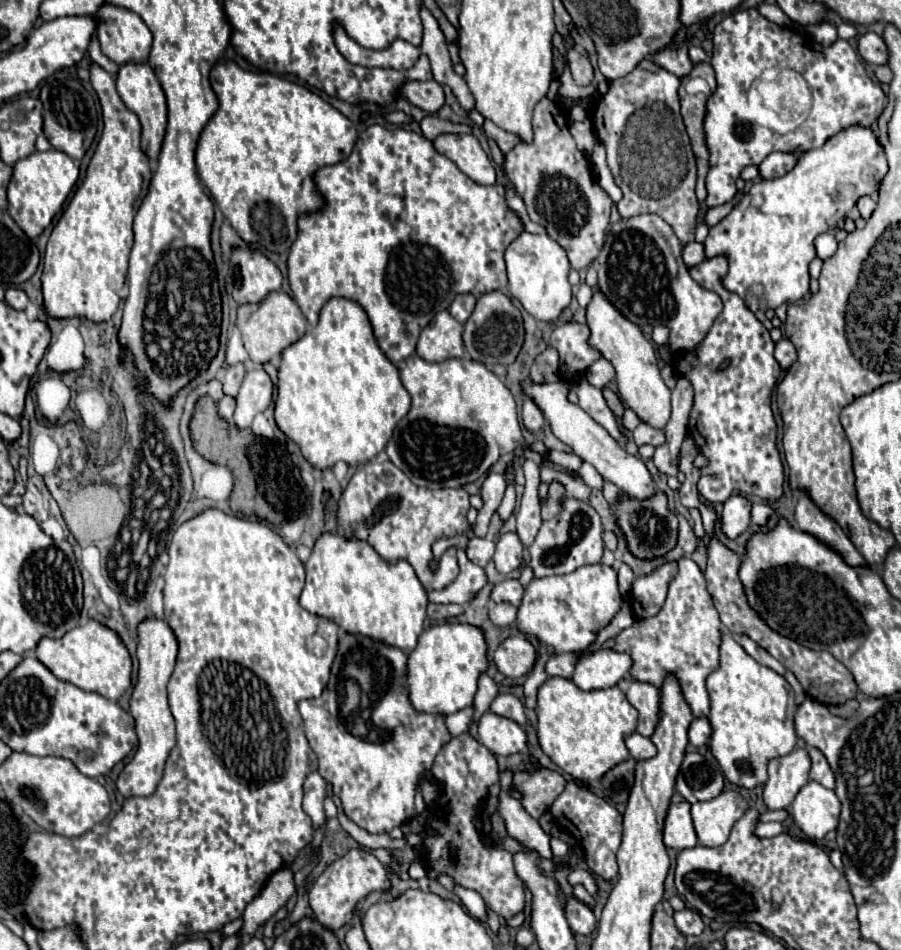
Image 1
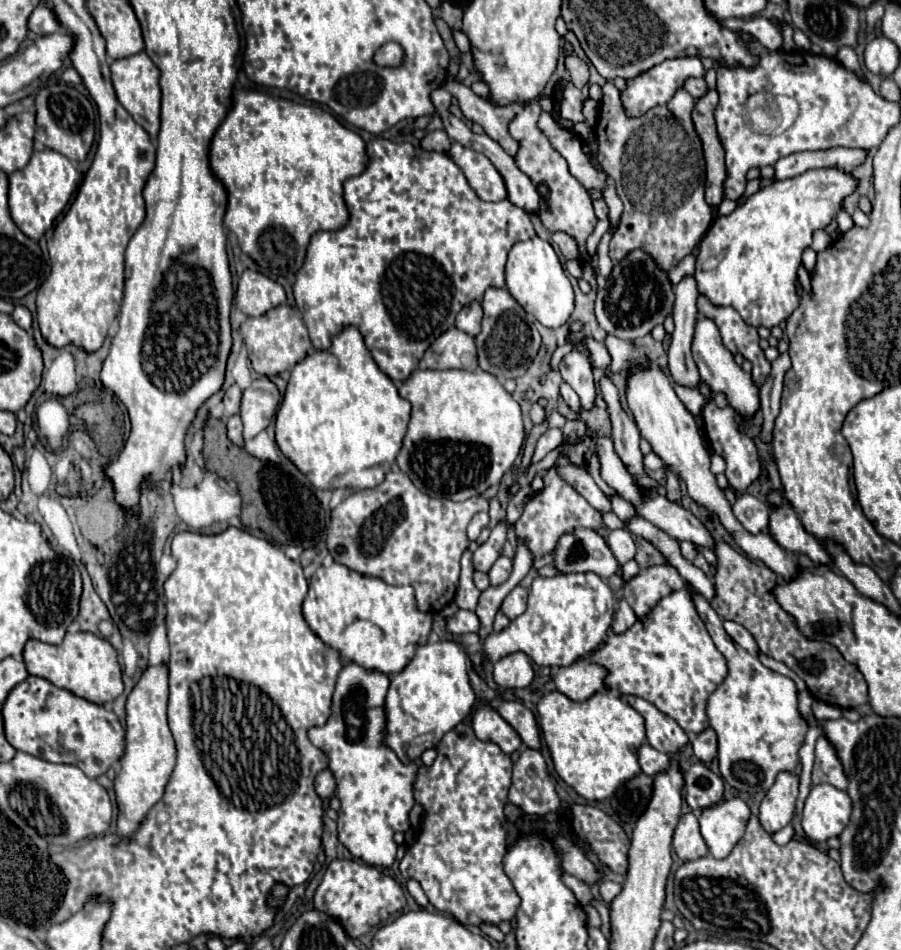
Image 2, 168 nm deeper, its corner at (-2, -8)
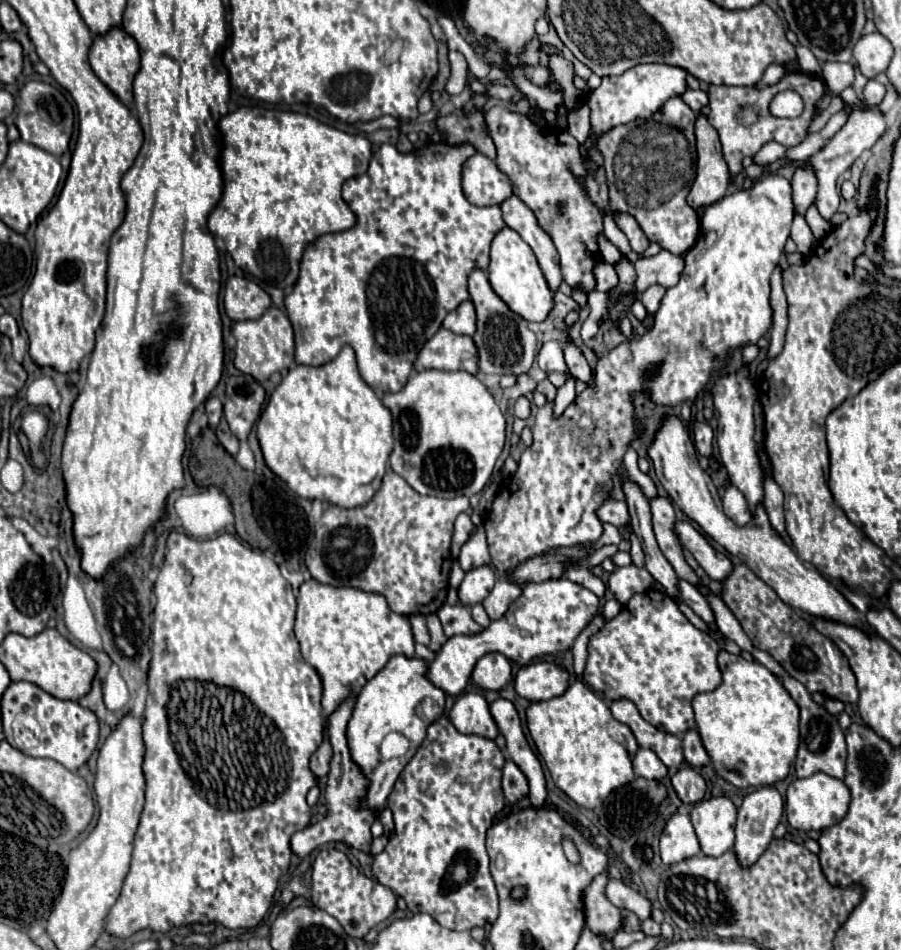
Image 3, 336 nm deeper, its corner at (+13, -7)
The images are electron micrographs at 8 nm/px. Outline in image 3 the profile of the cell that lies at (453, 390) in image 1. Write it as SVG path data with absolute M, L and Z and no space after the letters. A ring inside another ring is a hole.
M413 371L405 387L397 393L385 393L383 405L393 413L393 437L395 449L389 457L389 465L399 473L419 495L457 497L475 495L489 481L495 461L505 443L505 417L495 403L487 387L471 373L465 371Z

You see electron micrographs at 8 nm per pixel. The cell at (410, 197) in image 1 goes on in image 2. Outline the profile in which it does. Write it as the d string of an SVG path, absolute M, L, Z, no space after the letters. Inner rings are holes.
M378 138L378 140L368 144L368 158L370 158L368 168L360 176L348 178L344 182L344 198L346 198L346 206L350 210L350 222L338 232L316 232L312 236L304 266L296 274L294 300L296 300L296 306L302 314L306 328L310 332L310 340L312 340L314 350L328 350L332 346L332 340L334 340L336 334L340 334L348 326L354 326L354 328L360 330L364 344L370 350L378 368L390 380L396 382L396 380L406 380L416 370L416 366L418 366L420 358L424 356L424 352L428 350L428 346L438 336L442 336L448 328L454 326L454 320L464 306L468 306L474 300L482 300L486 288L490 288L490 286L502 288L504 286L504 264L506 264L506 256L508 256L510 248L516 242L532 238L536 232L534 232L534 226L530 222L530 216L522 208L516 208L510 200L500 200L500 202L480 200L476 196L476 192L470 188L464 172L454 164L454 160L446 152L428 152L428 150L412 146L410 142L396 144L396 142Z

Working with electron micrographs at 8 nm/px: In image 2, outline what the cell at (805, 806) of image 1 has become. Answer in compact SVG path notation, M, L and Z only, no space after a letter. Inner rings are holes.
M832 784L812 786L804 812L802 828L814 842L826 842L832 836L840 836L852 814L852 800L848 792L834 788Z

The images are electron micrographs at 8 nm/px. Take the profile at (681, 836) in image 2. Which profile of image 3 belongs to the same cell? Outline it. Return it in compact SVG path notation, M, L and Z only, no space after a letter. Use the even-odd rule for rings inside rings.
M675 813L667 821L667 825L661 833L659 849L661 849L661 859L665 865L679 863L679 861L689 859L701 851L697 835L693 831L693 825L689 821L689 815Z

